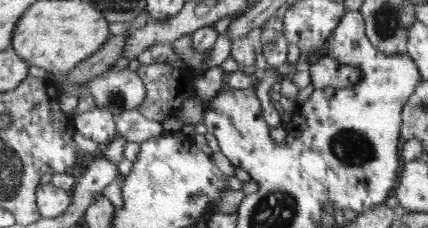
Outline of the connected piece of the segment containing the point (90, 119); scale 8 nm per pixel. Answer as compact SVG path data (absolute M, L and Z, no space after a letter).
M94 108L77 114L74 124L76 132L100 144L111 143L119 137L114 114L108 109Z

